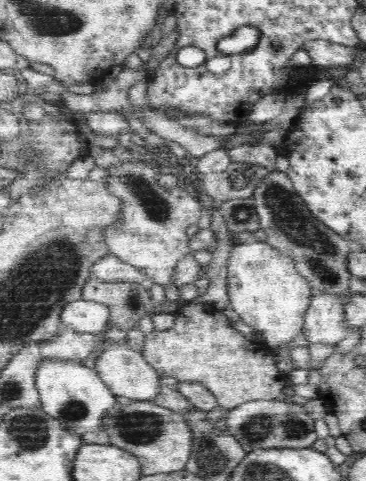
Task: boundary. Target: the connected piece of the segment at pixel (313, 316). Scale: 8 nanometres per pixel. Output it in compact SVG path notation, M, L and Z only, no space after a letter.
M312 288L312 298L302 330L309 344L337 344L348 334L344 306L335 294Z

